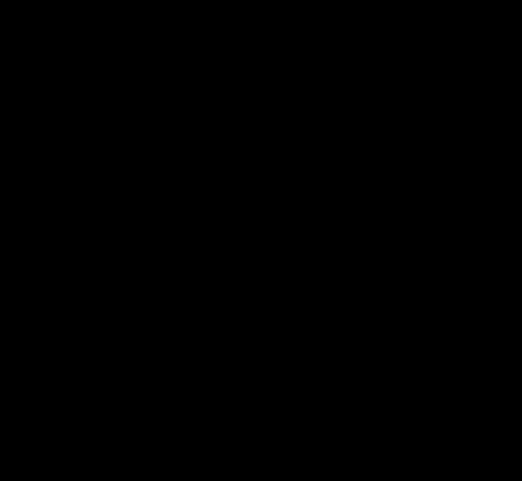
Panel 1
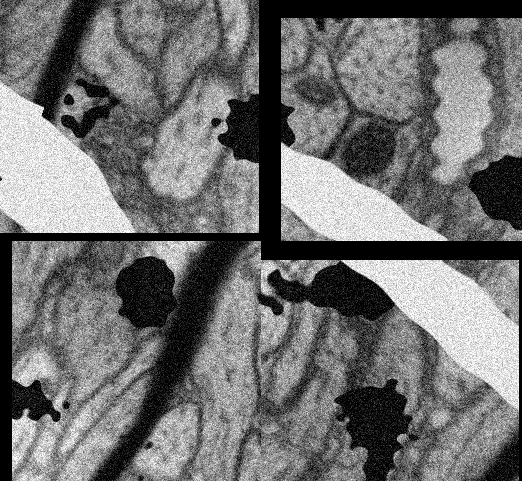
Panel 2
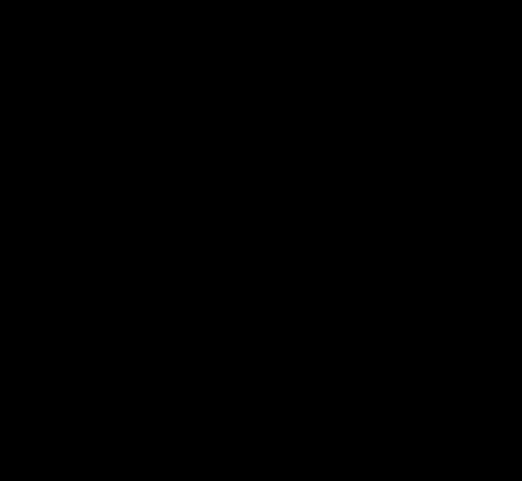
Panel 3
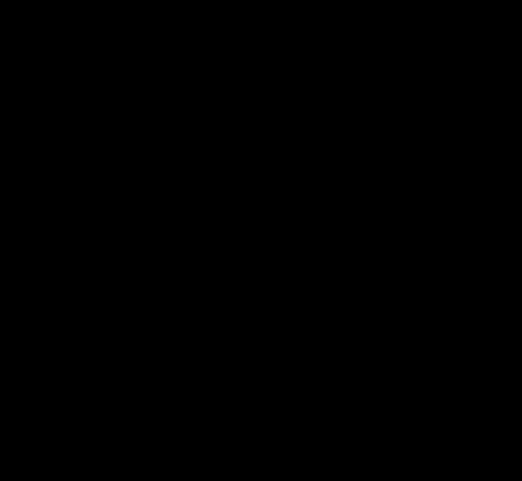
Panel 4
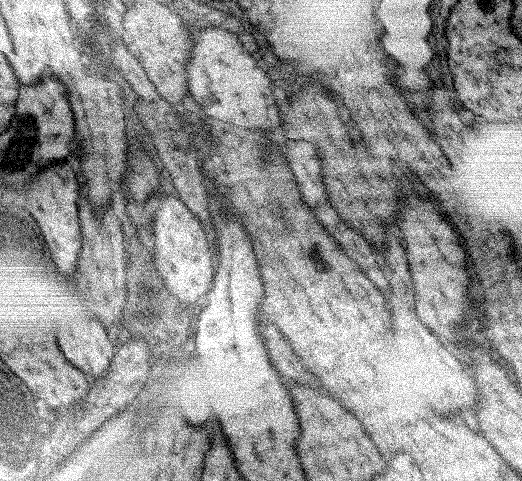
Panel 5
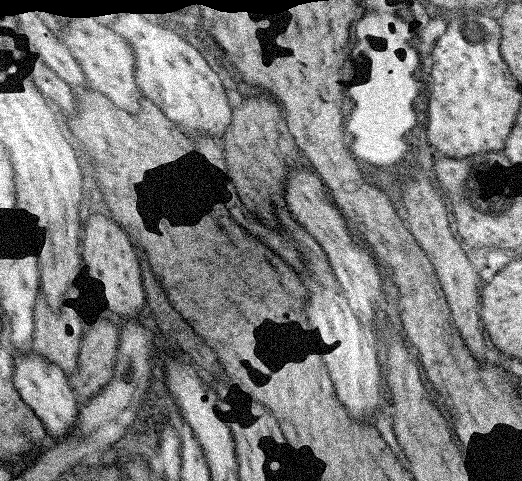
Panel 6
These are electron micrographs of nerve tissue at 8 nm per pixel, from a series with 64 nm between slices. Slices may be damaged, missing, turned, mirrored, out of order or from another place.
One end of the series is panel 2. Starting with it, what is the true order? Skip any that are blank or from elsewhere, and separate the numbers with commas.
2, 6, 5

